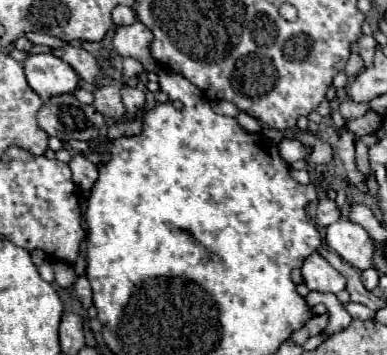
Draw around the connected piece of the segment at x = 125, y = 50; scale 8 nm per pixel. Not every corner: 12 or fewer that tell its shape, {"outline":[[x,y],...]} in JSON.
{"outline":[[141,21],[117,27],[113,47],[121,57],[155,71],[153,33]]}

